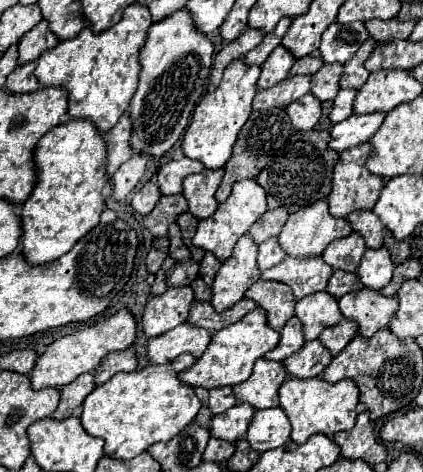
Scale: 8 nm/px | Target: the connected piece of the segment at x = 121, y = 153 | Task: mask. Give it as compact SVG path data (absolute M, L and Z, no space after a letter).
M128 112L118 120L118 124L104 134L106 140L106 174L112 178L112 174L132 156L132 150L128 148L132 124L128 120Z

